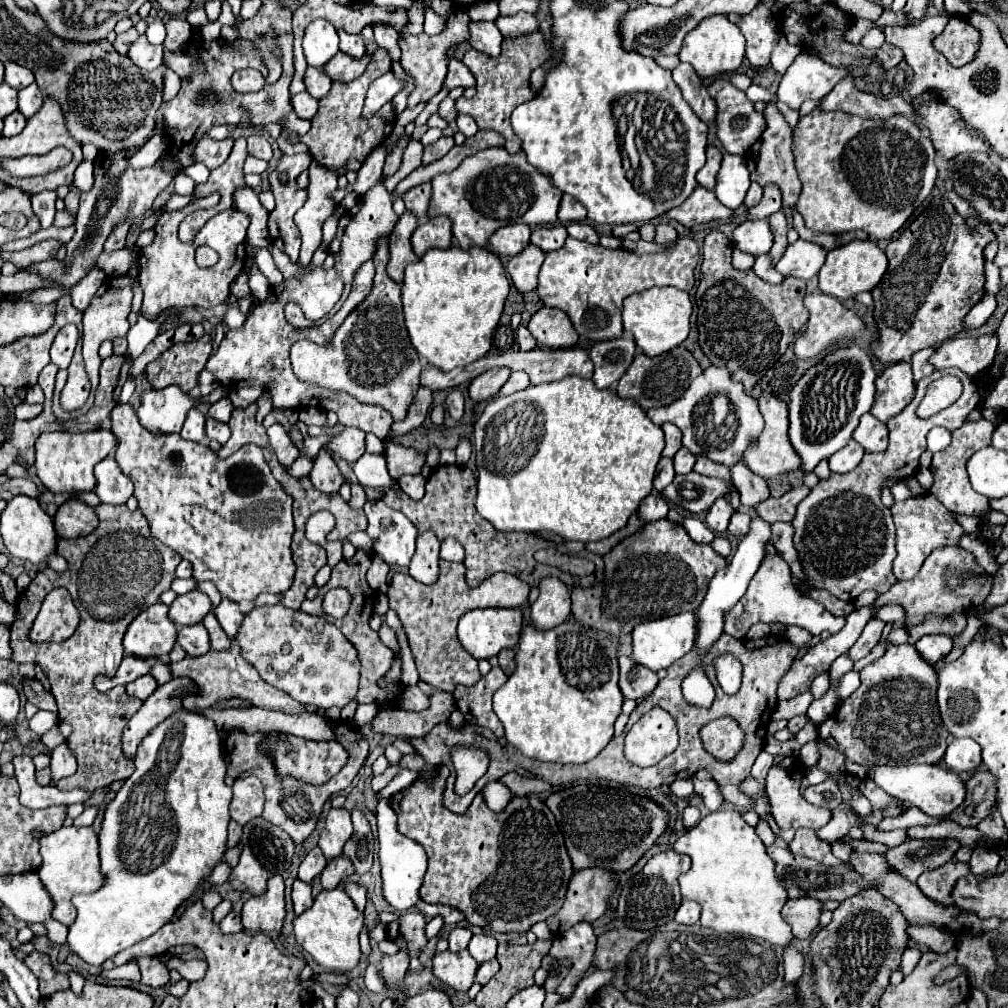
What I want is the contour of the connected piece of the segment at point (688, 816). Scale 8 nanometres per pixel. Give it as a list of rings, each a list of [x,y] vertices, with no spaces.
[[[693,805],[685,807],[683,811],[683,825],[685,825],[687,829],[694,827],[700,819],[701,812],[697,807],[693,807]]]

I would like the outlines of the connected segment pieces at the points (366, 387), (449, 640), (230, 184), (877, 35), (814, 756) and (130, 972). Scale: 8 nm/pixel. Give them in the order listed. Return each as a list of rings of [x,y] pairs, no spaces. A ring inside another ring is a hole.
[[[383,241],[379,249],[373,255],[375,261],[375,283],[369,297],[343,321],[343,325],[337,329],[335,339],[331,345],[321,347],[311,341],[297,341],[291,349],[291,365],[295,375],[301,381],[311,381],[315,385],[323,385],[331,391],[347,391],[349,395],[357,397],[363,403],[375,403],[387,409],[395,421],[401,421],[407,415],[407,407],[413,401],[415,391],[419,389],[419,373],[421,373],[421,361],[415,353],[415,347],[409,343],[407,329],[403,325],[403,305],[401,305],[401,285],[397,285],[385,271],[385,265],[389,261],[389,245]]]
[[[439,561],[439,579],[433,585],[423,585],[411,579],[407,573],[395,573],[387,589],[389,607],[397,611],[403,629],[409,639],[409,647],[419,671],[419,679],[447,693],[455,693],[457,685],[473,687],[481,673],[477,669],[477,659],[471,657],[457,639],[457,621],[463,613],[481,607],[523,607],[529,599],[531,587],[515,575],[495,573],[483,587],[471,589],[465,583],[465,565]]]
[[[245,137],[235,139],[233,151],[229,159],[215,171],[211,171],[211,177],[207,183],[195,187],[195,197],[203,197],[209,193],[221,193],[221,209],[233,207],[233,191],[237,187],[243,187],[243,163],[247,157],[247,141]]]
[[[875,27],[875,29],[867,31],[867,33],[863,35],[863,39],[861,39],[861,45],[863,45],[865,49],[877,49],[877,47],[881,47],[883,43],[885,43],[885,37],[883,37],[881,27]]]
[[[815,741],[803,745],[801,759],[803,759],[803,765],[805,765],[805,767],[813,767],[813,765],[817,765],[817,761],[819,761],[819,749],[817,749]]]
[[[137,961],[125,963],[125,965],[121,965],[121,967],[113,967],[113,969],[109,969],[109,971],[101,971],[99,975],[105,977],[105,979],[127,979],[127,981],[135,981],[135,983],[141,979]]]

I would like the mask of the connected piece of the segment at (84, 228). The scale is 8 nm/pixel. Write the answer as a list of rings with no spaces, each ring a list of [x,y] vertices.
[[[131,147],[119,153],[111,151],[99,151],[95,159],[95,183],[91,191],[81,193],[81,203],[77,211],[75,221],[75,235],[67,243],[67,257],[65,261],[41,261],[31,265],[31,271],[39,271],[45,277],[53,277],[57,281],[57,287],[71,287],[81,277],[87,275],[89,269],[93,269],[95,257],[103,251],[103,243],[111,229],[121,221],[135,223],[139,217],[145,215],[145,211],[151,209],[155,197],[173,181],[173,173],[165,173],[161,165],[153,165],[147,169],[131,169],[129,159],[139,151],[139,147]]]

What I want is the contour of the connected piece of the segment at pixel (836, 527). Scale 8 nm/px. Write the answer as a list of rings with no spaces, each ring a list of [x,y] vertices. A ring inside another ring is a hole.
[[[939,369],[917,383],[915,399],[895,417],[887,421],[889,427],[889,447],[883,453],[865,453],[861,463],[845,473],[833,473],[829,479],[819,481],[811,493],[799,503],[797,515],[793,519],[795,529],[795,549],[799,551],[801,565],[805,567],[807,579],[813,587],[827,589],[841,601],[855,601],[863,591],[871,589],[879,595],[887,593],[897,581],[891,563],[895,559],[895,525],[891,511],[881,503],[881,489],[889,479],[907,479],[915,475],[919,467],[919,457],[925,451],[925,437],[933,427],[945,427],[949,431],[959,429],[965,417],[977,407],[979,391],[971,377],[959,373],[959,369]],[[957,375],[963,383],[963,395],[945,411],[931,419],[919,419],[915,409],[927,391],[927,385],[935,377]],[[837,573],[837,575],[831,575]]]

